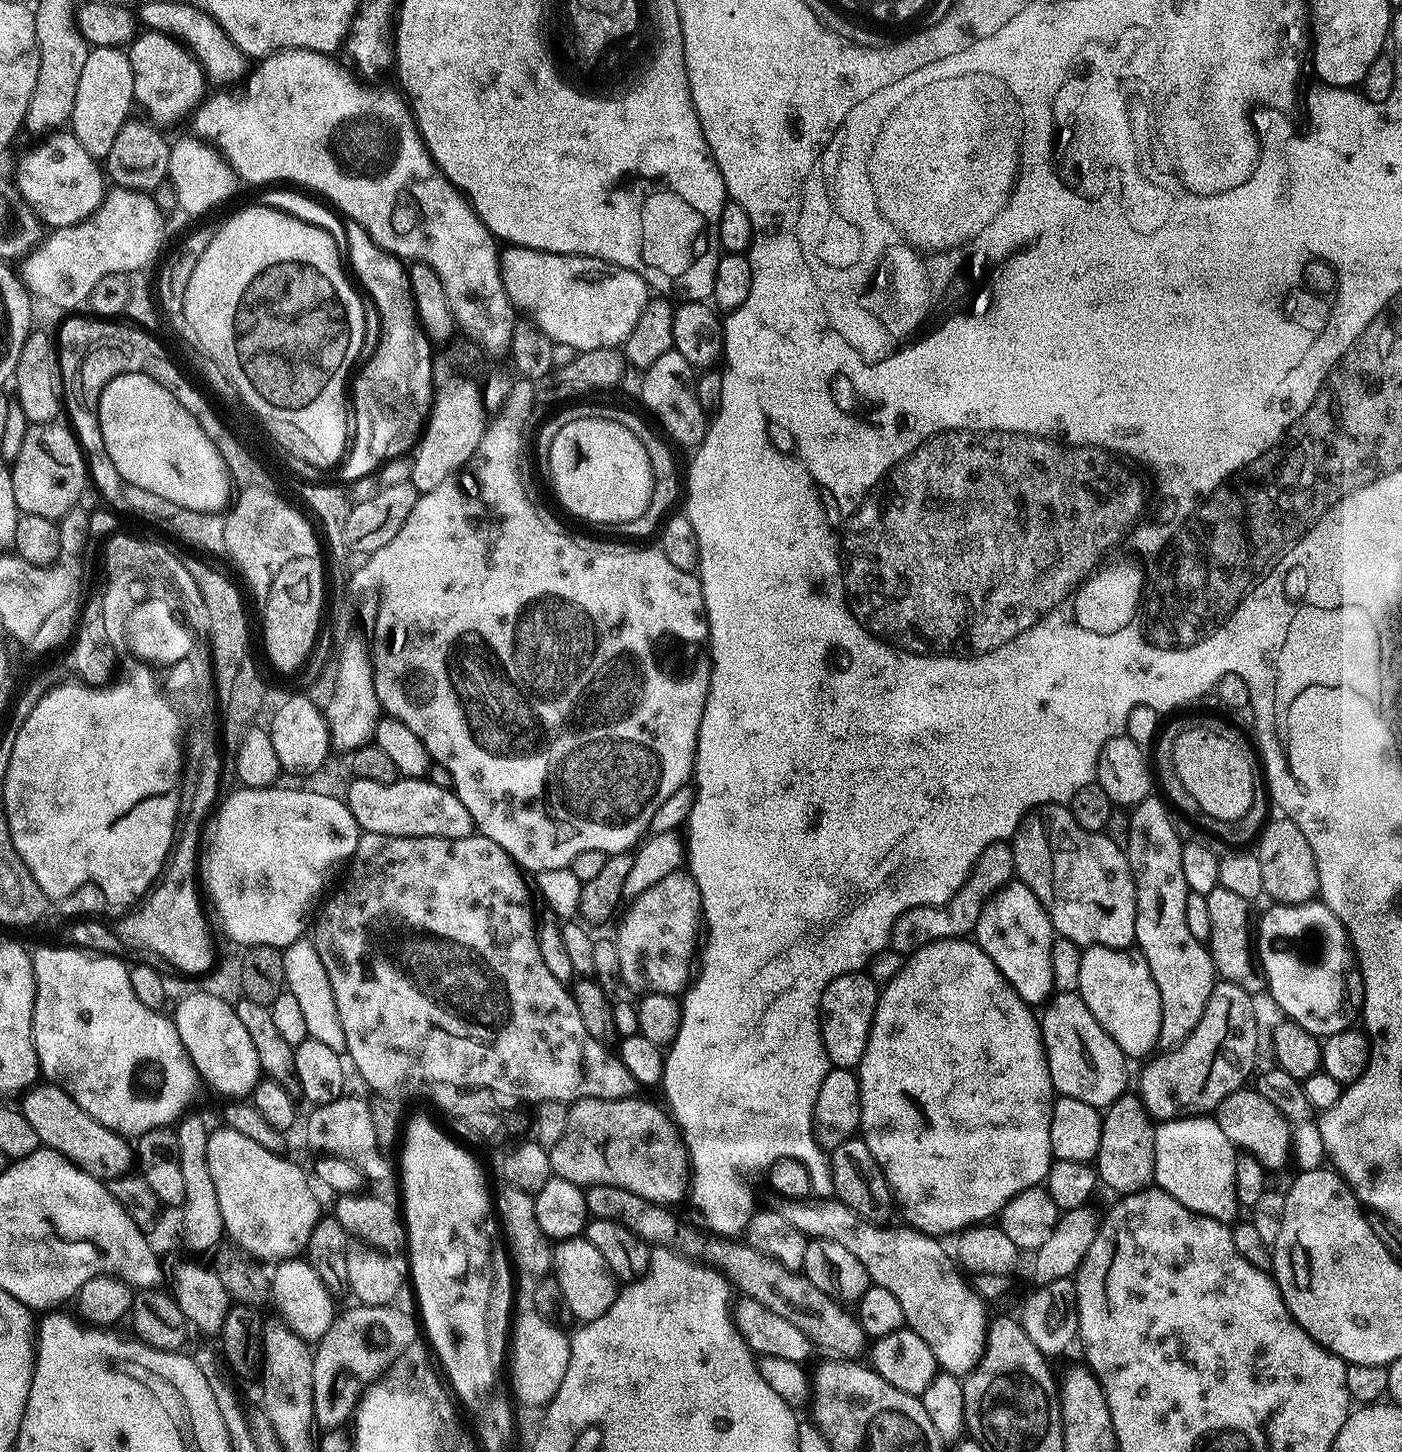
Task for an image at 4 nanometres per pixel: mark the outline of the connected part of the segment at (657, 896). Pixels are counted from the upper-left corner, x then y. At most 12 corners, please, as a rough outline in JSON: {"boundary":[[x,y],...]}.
{"boundary":[[681,870],[623,909],[620,979],[679,997],[702,940]]}

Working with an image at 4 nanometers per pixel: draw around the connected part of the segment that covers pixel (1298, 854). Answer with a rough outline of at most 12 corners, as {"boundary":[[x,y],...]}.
{"boundary":[[1269,819],[1254,851],[1264,896],[1306,904],[1320,891],[1306,834]]}

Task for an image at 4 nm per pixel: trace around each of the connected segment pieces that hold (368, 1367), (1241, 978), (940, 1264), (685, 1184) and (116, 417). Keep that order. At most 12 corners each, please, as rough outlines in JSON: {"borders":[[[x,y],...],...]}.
{"borders":[[[395,1303],[360,1304],[330,1330],[366,1389],[418,1339]],[[1206,895],[1217,977],[1263,993],[1253,901]],[[784,1198],[898,1298],[937,1365],[984,1356],[984,1297],[937,1237],[872,1224],[838,1199]],[[627,1096],[568,1110],[553,1177],[673,1206],[690,1192],[675,1119]],[[144,370],[100,395],[110,462],[157,500],[229,507],[205,430]]]}

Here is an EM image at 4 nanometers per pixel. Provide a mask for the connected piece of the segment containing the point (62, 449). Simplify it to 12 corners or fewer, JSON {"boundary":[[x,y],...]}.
{"boundary":[[67,423],[28,427],[10,471],[16,507],[58,522],[86,461]]}

